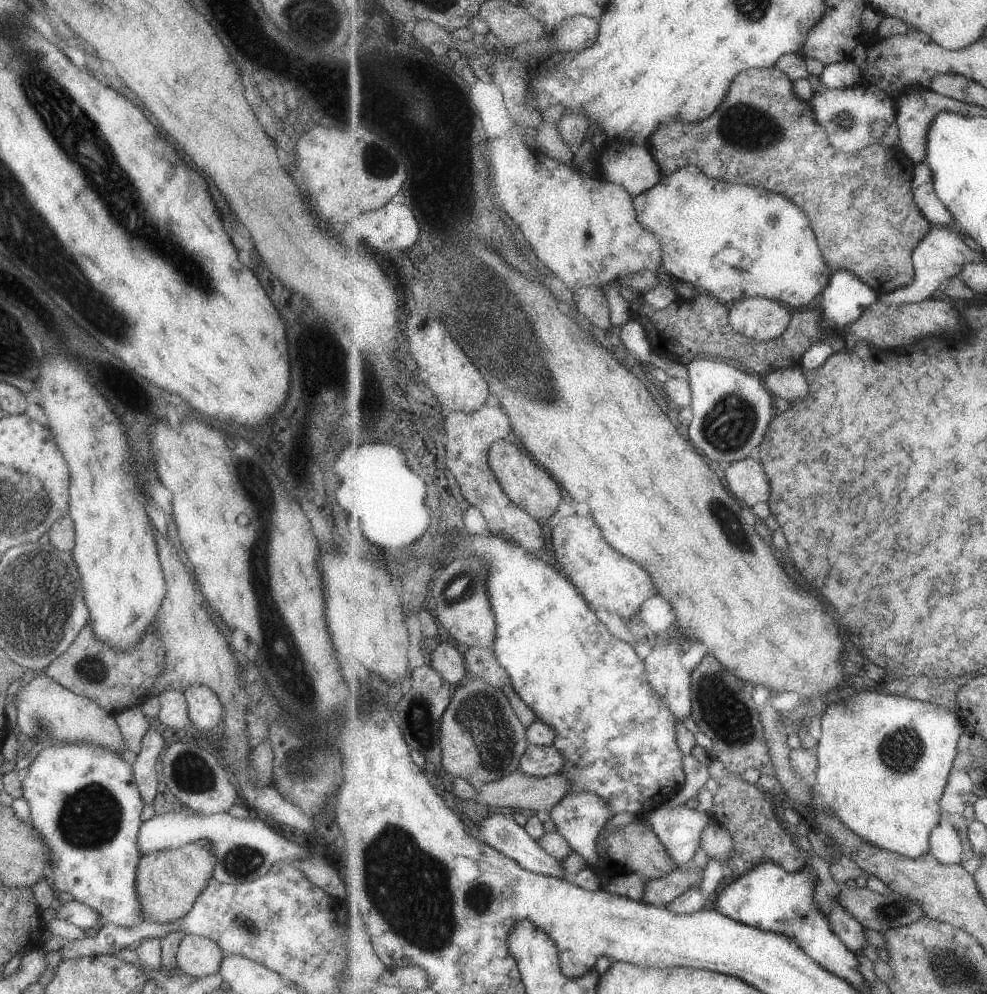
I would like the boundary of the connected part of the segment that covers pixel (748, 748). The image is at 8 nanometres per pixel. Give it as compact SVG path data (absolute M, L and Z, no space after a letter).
M705 656L692 672L692 699L693 699L693 718L697 720L699 728L711 738L713 734L713 755L712 759L723 760L723 764L727 764L733 774L743 774L749 768L757 769L760 774L767 774L775 778L775 767L771 763L771 756L769 756L769 748L765 743L765 726L762 722L762 714L757 714L755 704L753 704L753 686L745 684L737 678L733 678L733 674L723 672L721 664L713 658L713 656Z

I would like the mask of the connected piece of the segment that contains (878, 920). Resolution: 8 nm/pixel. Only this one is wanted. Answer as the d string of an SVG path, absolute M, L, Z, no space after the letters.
M842 886L836 897L861 922L865 929L884 932L895 927L911 924L915 920L925 917L925 910L917 902L913 902L911 898L903 896L903 893L899 894L899 892L893 892L893 890L890 890L887 894L878 894L867 887L853 889Z

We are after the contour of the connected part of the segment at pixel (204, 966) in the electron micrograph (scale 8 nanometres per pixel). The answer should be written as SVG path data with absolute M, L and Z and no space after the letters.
M185 935L175 952L176 967L193 978L215 974L221 960L223 953L215 941L199 935Z

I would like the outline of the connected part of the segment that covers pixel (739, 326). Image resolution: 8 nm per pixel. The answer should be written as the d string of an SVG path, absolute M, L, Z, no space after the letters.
M754 296L733 303L731 326L755 340L775 340L790 325L794 311L775 299Z

